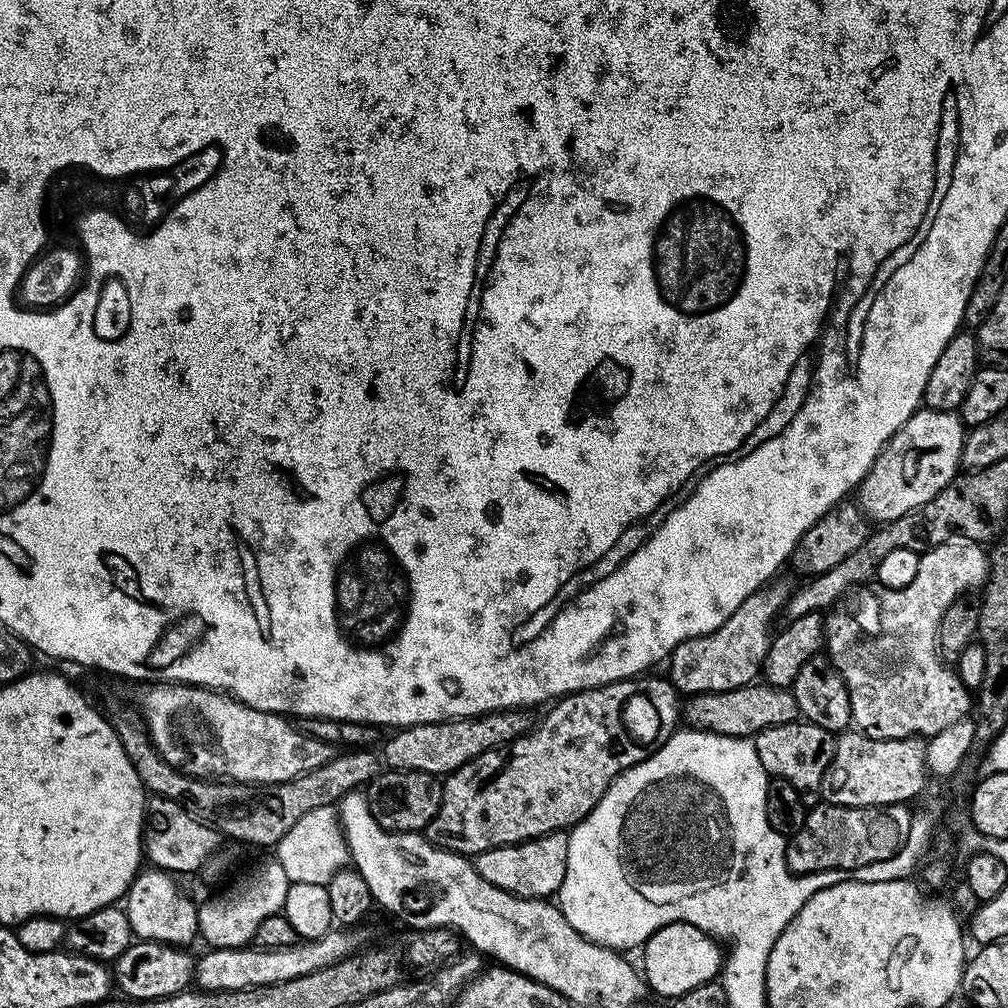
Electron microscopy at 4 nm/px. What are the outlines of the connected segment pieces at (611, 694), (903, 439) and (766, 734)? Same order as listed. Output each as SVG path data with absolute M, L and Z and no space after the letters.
M641 674L631 680L619 680L613 684L607 684L601 688L591 688L581 692L571 692L569 696L559 697L551 705L552 708L544 716L544 721L540 725L533 727L516 740L509 744L502 744L499 748L492 748L489 752L483 752L478 758L466 762L466 766L459 768L457 772L451 773L443 781L444 793L438 814L430 821L426 829L426 835L432 844L437 848L444 848L448 852L459 852L461 856L475 858L480 853L491 848L501 848L507 844L520 844L524 840L532 840L535 836L544 836L547 832L559 832L561 830L571 829L573 826L586 819L590 810L598 806L598 802L606 794L606 790L621 776L628 768L641 764L644 759L652 755L654 749L666 743L672 733L677 731L678 725L682 720L682 696L677 692L672 681L663 675L652 676L656 674Z
M921 407L888 440L864 475L858 503L872 522L887 522L918 510L958 475L964 453L966 425L956 412Z
M807 722L770 726L755 736L758 758L769 777L790 782L803 798L805 805L812 806L821 799L822 774L830 766L836 749L836 736Z

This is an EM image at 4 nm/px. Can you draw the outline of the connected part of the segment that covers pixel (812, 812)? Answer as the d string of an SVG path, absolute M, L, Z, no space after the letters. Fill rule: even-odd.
M817 803L808 808L802 830L787 837L784 853L788 869L797 876L830 870L852 874L862 866L870 866L870 862L882 862L898 854L898 850L906 842L914 815L913 809L910 809L908 804L855 808Z

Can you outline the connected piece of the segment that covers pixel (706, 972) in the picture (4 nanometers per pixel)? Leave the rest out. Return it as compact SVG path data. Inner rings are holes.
M667 924L642 946L642 975L647 987L660 996L675 998L698 986L715 981L722 972L722 948L708 933L693 924Z

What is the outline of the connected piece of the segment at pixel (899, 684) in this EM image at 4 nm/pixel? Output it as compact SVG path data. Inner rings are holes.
M947 540L928 549L918 562L918 574L914 582L901 588L861 586L848 592L844 599L837 600L826 616L826 655L842 674L846 690L850 694L852 724L869 738L897 740L919 736L930 738L946 726L965 719L973 711L974 696L962 682L955 667L940 659L936 650L938 622L942 611L940 592L968 594L971 588L979 589L987 581L990 571L990 556L979 543L971 540Z

